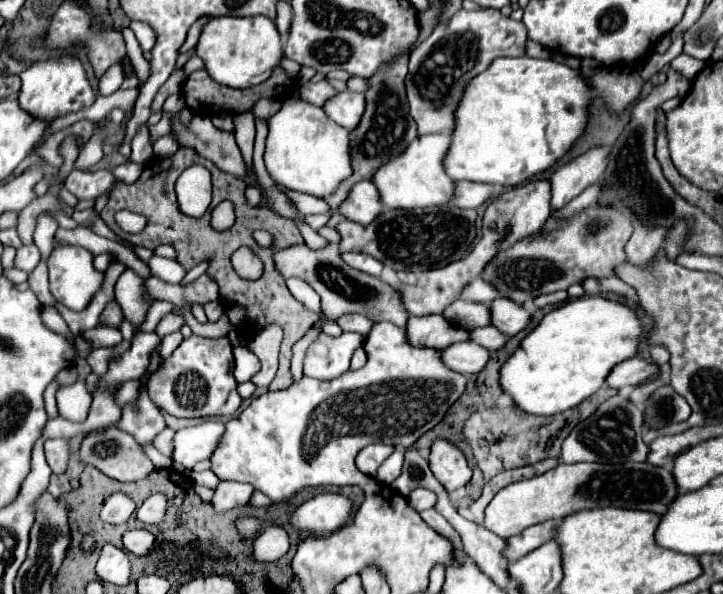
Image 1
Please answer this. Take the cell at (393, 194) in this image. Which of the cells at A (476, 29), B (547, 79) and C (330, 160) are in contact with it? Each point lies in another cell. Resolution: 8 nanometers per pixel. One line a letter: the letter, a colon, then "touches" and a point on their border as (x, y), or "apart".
A: touches (434, 132)
B: touches (444, 160)
C: apart

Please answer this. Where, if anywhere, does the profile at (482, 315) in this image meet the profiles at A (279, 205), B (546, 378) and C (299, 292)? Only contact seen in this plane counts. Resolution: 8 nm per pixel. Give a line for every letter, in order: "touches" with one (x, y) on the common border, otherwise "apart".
A: apart
B: apart
C: apart

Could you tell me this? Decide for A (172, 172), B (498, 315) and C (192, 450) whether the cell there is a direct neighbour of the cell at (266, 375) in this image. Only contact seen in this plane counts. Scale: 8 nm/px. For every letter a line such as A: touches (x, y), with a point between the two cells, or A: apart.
A: touches (279, 347)
B: apart
C: apart

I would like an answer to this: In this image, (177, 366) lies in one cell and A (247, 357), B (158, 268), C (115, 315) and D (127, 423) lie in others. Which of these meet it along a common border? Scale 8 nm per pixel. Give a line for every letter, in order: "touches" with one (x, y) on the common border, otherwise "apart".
A: touches (233, 365)
B: apart
C: apart
D: touches (151, 397)

